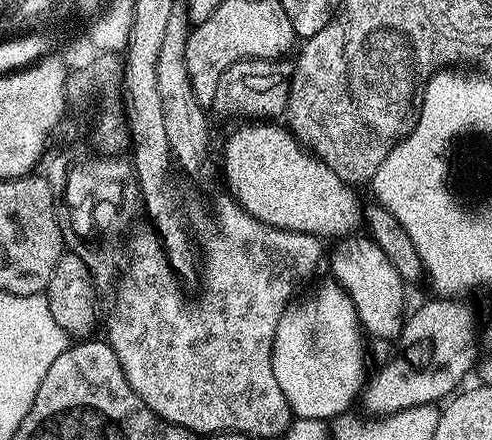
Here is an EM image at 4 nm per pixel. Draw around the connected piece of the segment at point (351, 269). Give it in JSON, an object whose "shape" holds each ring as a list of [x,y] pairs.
{"shape":[[[352,235],[335,249],[331,257],[331,269],[334,280],[350,294],[355,303],[355,310],[359,315],[362,328],[368,334],[380,337],[383,341],[394,342],[403,331],[405,312],[403,308],[407,305],[407,293],[405,282],[401,275],[397,275],[397,267],[389,263],[385,251],[377,247],[367,235]]]}

